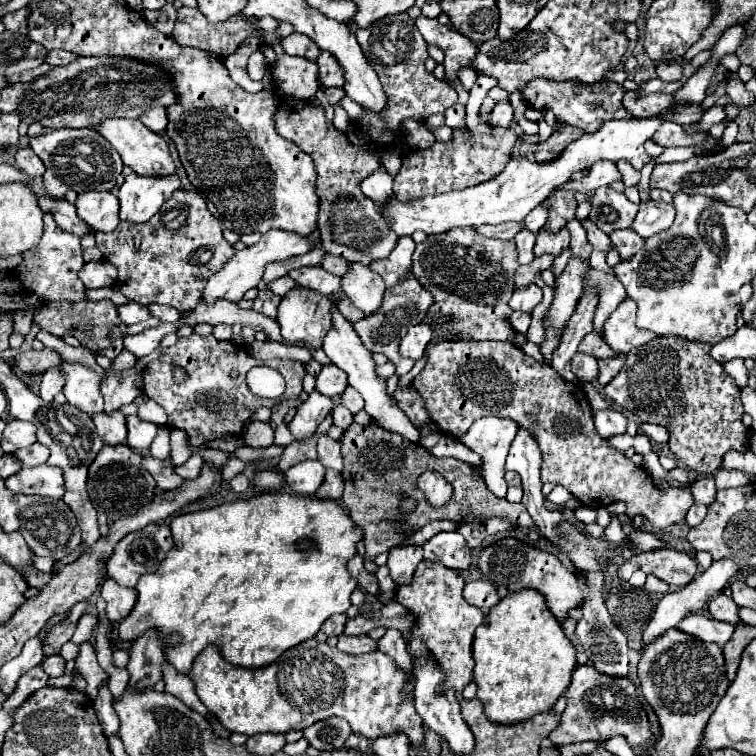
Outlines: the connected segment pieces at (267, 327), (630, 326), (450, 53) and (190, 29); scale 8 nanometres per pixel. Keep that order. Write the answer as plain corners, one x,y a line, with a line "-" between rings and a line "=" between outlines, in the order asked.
201,298
197,302
197,306
187,314
181,316
181,326
195,326
199,322
207,322
207,324
241,324
241,326
251,326
255,330
265,330
265,334
269,336
269,340
277,340
283,342
281,334
279,334
279,324
277,320
267,320
263,314
255,312
255,310
243,310
237,306
237,302
231,300
215,300
215,302
207,302
205,298
=
625,298
605,322
603,338
615,352
629,354
633,348
651,340
649,332
635,328
635,310
635,302
=
419,16
415,20
415,24
427,44
433,44
443,50
443,54
445,54
445,60
443,60
445,80
449,84
455,84
457,72
471,66
471,62
479,50
477,44
473,44
469,38
461,36
455,28
443,26
437,20
431,20
425,16
=
179,8
173,38
183,46
211,50
221,58
227,58
237,50
249,34
257,34
253,22
243,16
231,16
223,22
209,22
199,8

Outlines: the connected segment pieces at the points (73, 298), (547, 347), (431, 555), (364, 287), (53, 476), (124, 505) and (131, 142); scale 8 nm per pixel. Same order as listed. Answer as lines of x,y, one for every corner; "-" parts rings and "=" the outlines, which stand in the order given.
47,212
43,216
45,222
45,230
43,230
43,238
41,242
23,254
23,262
13,270
15,278
19,280
21,288
25,292
31,292
35,296
39,296
43,302
79,302
85,300
85,284
79,278
79,270
83,268
83,258
81,258
81,244
79,238
63,232
55,220
53,214
=
571,258
569,264
565,266
563,274
555,280
555,298
553,304
549,308
549,312
545,314
545,318
549,320
545,324
547,330
547,338
541,344
541,352
545,356
545,360
551,360
553,350
559,346
559,336
563,332
563,324
567,324
567,320
571,318
571,312
575,312
577,300
581,296
581,288
583,288
583,274
587,270
587,264
581,262
579,258
=
439,532
423,544
427,560
445,564
453,570
465,570
471,564
471,548
459,532
=
351,264
349,272
341,278
341,286
343,286
343,292
365,316
379,312
383,304
385,284
379,274
371,272
369,266
=
47,464
37,468
21,468
17,474
5,480
5,486
15,494
39,494
49,498
61,498
65,492
59,468
=
125,444
121,446
103,446
89,466
89,482
87,492
97,510
97,514
105,514
109,522
117,522
119,518
135,514
143,504
153,500
155,480
143,468
143,456
=
117,118
117,120
105,120
99,128
95,128
105,140
113,144
113,148
121,154
123,162
133,168
135,174
139,176
171,176
175,174
175,164
169,154
169,146
163,140
161,134
149,130
143,122
139,120
127,120
127,118

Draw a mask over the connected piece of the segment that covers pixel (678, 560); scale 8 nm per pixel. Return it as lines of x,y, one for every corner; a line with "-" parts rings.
671,548
641,552
641,554
635,554
633,558
629,558
619,568
619,578
629,580
635,570
643,570
645,574
653,574
673,588
681,588
695,578
697,562
695,562
695,558
691,558
691,554
677,552

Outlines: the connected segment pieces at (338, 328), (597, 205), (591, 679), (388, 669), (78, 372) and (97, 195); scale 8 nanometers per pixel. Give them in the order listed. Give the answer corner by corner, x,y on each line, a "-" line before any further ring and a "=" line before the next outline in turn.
337,306
331,308
331,316
333,316
333,324
331,324
331,328
329,328
327,336
325,336
323,350
329,356
329,360
347,374
349,386
353,386
363,396
363,400
365,400
365,412
369,416
373,416
379,426
383,426
383,428
387,428
391,432
399,432
407,440
421,440
419,430
407,420
407,416
403,416
403,412
395,404
391,404
391,400
389,400
389,396
385,392
385,382
375,376
375,362
371,360
371,352
363,346
359,334
351,326
351,322
347,322
341,316
341,312
337,310
=
607,186
593,192
591,204
593,208
589,220
595,222
605,234
631,228
639,210
639,204
629,202
623,192
609,190
=
581,664
575,668
571,684
565,692
567,696
567,708
561,714
559,726
549,734
549,740
555,746
585,742
585,740
609,740
613,736
625,736
631,746
647,746
653,738
647,712
643,710
639,702
637,688
627,678
617,676
603,676
595,672
595,668
=
311,638
283,652
267,668
247,670
227,664
219,656
219,650
209,646
195,658
191,680
201,702
229,732
245,736
261,732
285,734
339,716
351,724
353,734
371,740
391,732
405,732
413,746
419,748
423,742
423,722
411,700
403,700
399,692
403,672
383,652
355,658
=
65,362
65,372
67,382
63,394
67,402
87,416
101,414
103,412
103,398
99,392
101,378
93,370
75,362
=
89,190
77,196
77,216
95,232
111,232
119,224
119,200
113,192

